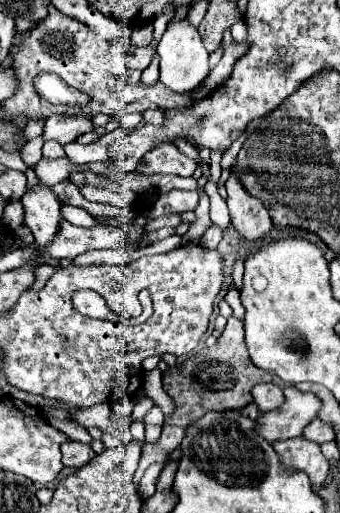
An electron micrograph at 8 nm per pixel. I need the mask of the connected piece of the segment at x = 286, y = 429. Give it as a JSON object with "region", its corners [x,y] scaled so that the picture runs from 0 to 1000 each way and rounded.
{"region":[[[838,754],[838,786],[791,805],[768,805],[756,817],[756,840],[791,860],[856,856],[891,844],[903,825],[938,813],[944,778],[915,766],[885,766],[868,754]]]}

